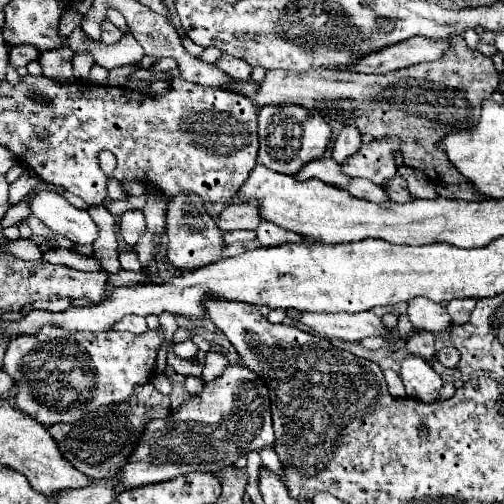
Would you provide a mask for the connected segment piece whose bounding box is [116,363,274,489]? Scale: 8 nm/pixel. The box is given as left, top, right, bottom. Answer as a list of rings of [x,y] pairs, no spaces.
[[[236,363],[228,365],[214,381],[208,381],[200,393],[184,399],[170,417],[148,421],[134,453],[116,473],[116,479],[122,489],[132,489],[196,471],[216,473],[220,467],[234,465],[248,451],[258,451],[272,443],[268,387],[252,369]]]

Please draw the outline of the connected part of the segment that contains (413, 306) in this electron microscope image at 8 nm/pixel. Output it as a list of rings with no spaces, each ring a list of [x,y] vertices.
[[[414,297],[414,301],[408,301],[406,315],[410,323],[422,331],[444,331],[450,325],[446,309],[426,297]]]

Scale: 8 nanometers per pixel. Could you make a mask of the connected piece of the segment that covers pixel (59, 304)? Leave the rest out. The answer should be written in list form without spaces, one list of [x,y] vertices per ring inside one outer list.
[[[57,299],[54,301],[36,301],[35,308],[51,312],[65,311],[71,305],[72,299]]]

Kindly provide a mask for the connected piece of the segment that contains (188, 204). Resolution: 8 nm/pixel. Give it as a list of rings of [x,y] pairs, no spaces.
[[[178,195],[168,203],[166,215],[166,243],[168,261],[178,269],[200,269],[204,265],[216,263],[224,251],[222,231],[214,225],[212,217],[204,209],[204,201],[194,195]]]

